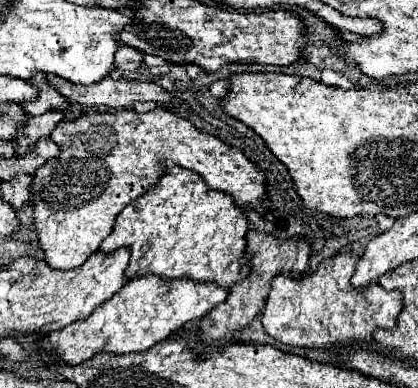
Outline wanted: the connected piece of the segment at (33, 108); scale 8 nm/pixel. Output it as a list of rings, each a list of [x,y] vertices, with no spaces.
[[[35,75],[29,83],[39,87],[39,97],[31,103],[23,103],[23,109],[31,115],[43,115],[45,111],[69,111],[69,103],[65,97],[61,97],[53,85],[47,83],[45,75]]]

